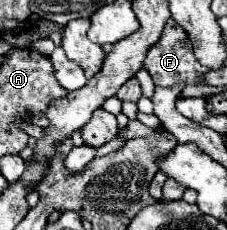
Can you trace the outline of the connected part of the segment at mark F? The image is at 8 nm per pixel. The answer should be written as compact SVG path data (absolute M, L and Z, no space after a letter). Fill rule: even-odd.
M169 19L165 23L161 39L147 51L143 67L149 71L155 85L159 85L159 87L173 87L173 85L179 85L179 83L183 83L183 85L201 85L203 83L201 77L209 71L209 67L203 67L197 61L189 35L185 35L185 29L181 29L179 23L175 23L173 19Z

